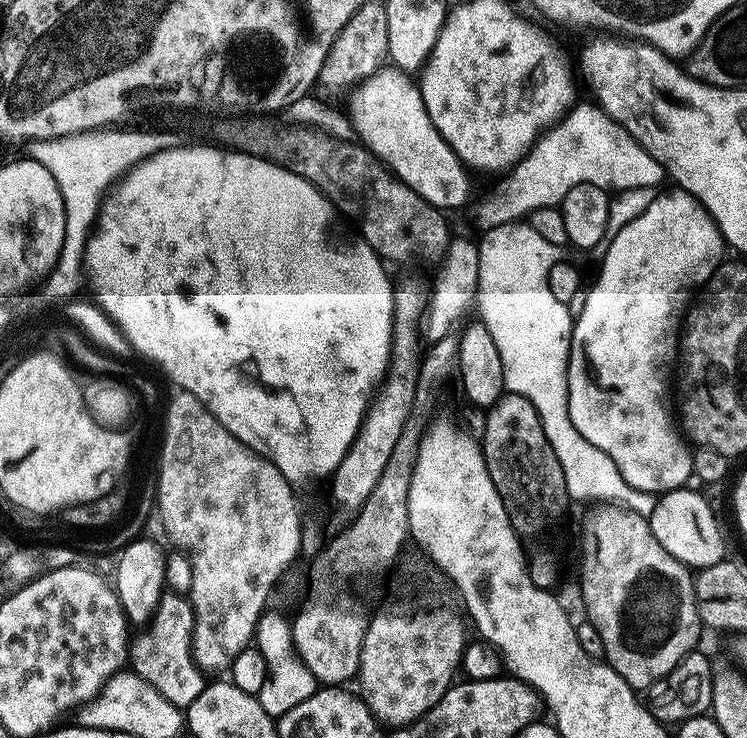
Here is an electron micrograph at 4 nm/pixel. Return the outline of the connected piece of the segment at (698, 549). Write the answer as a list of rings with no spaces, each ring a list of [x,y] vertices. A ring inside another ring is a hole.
[[[681,486],[665,491],[657,499],[647,521],[652,528],[654,538],[658,538],[662,550],[674,554],[674,558],[688,565],[689,569],[699,570],[709,568],[719,560],[725,559],[724,532],[720,529],[711,506],[698,493],[691,492],[690,489],[691,487]]]

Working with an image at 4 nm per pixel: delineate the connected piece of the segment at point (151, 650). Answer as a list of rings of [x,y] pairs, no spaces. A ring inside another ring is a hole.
[[[165,594],[161,596],[160,607],[156,609],[156,614],[147,627],[148,636],[140,636],[137,640],[135,637],[130,644],[131,671],[137,672],[146,682],[150,682],[150,686],[154,686],[154,690],[158,690],[162,698],[166,698],[175,708],[181,710],[187,710],[194,702],[194,698],[198,698],[198,694],[202,694],[202,690],[206,687],[205,673],[192,656],[192,631],[195,622],[196,616],[187,599],[176,594]]]

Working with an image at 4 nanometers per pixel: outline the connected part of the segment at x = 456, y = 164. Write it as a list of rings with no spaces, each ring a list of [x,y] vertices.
[[[382,66],[368,80],[364,80],[355,91],[351,93],[352,99],[352,118],[357,126],[361,128],[360,137],[363,143],[395,175],[399,176],[400,181],[406,186],[410,186],[426,202],[430,202],[438,209],[448,210],[451,204],[456,204],[460,196],[468,192],[468,174],[466,167],[459,154],[444,140],[444,135],[434,126],[430,114],[424,105],[424,99],[420,93],[417,81],[409,73],[395,67]]]

